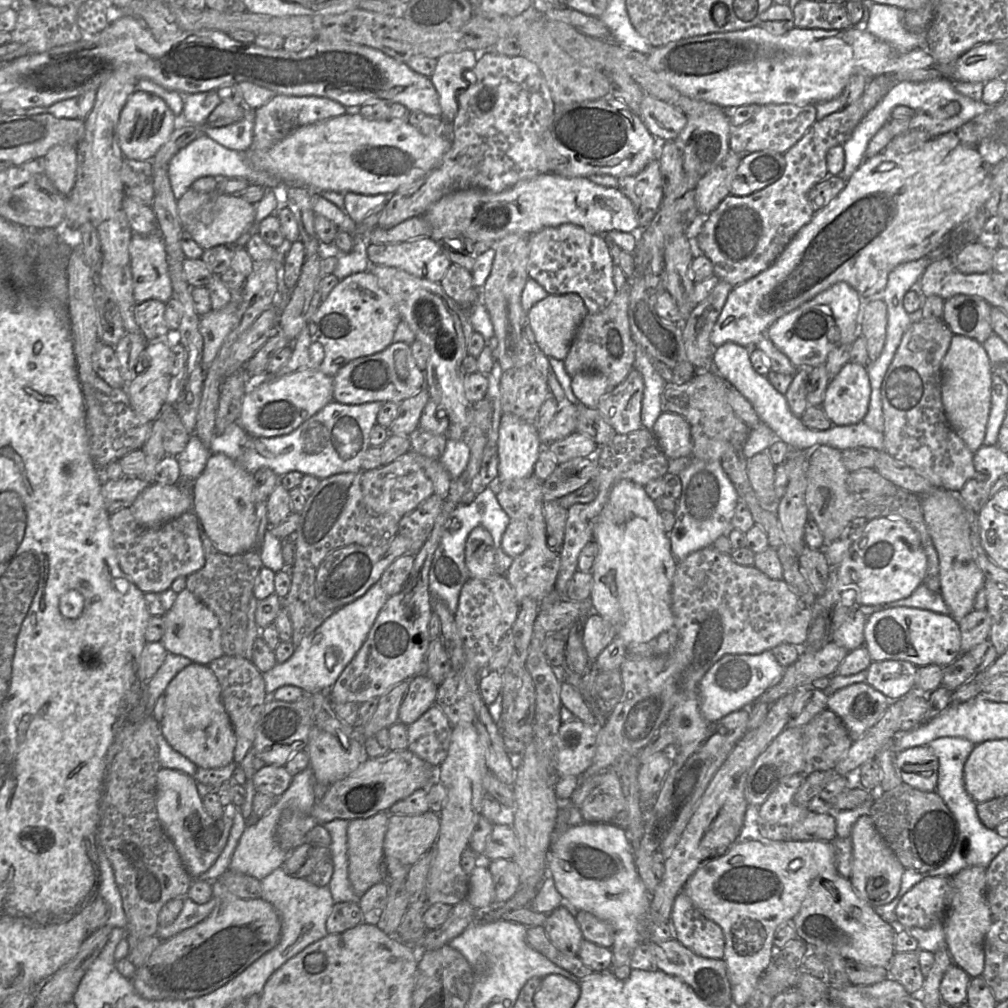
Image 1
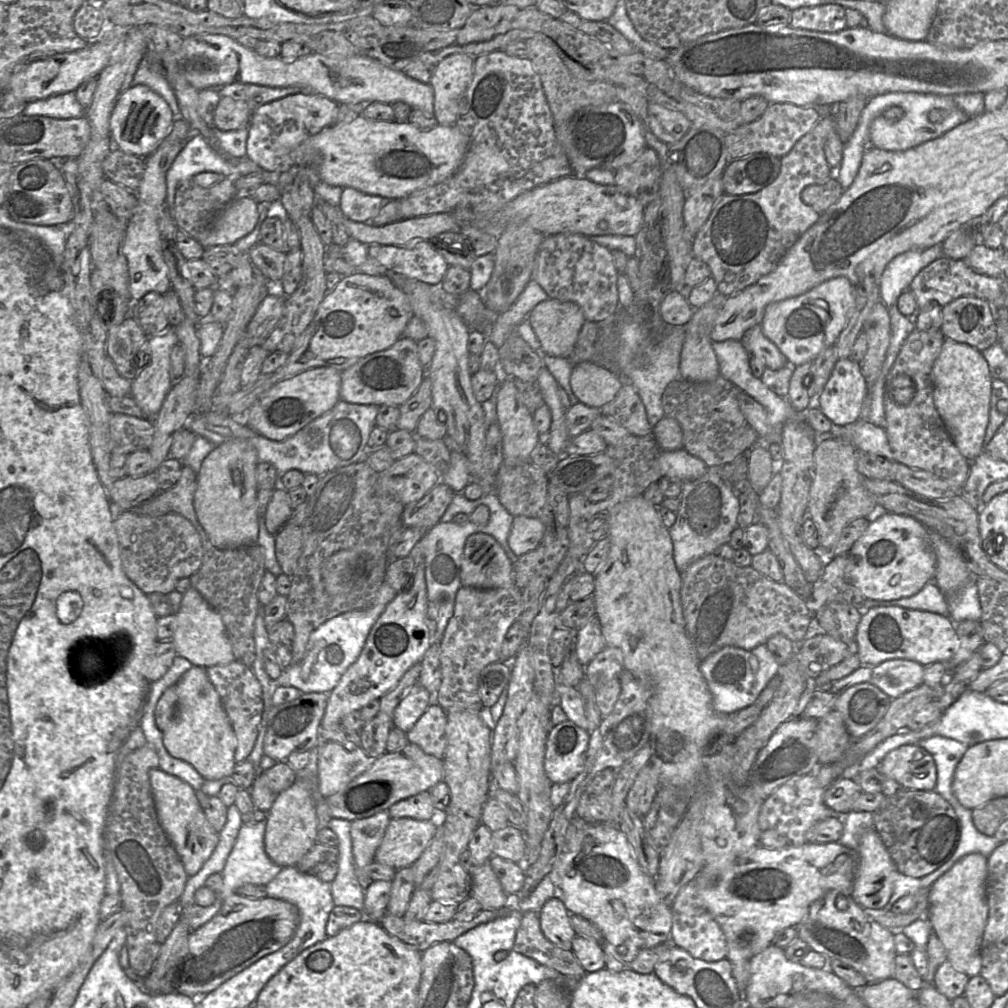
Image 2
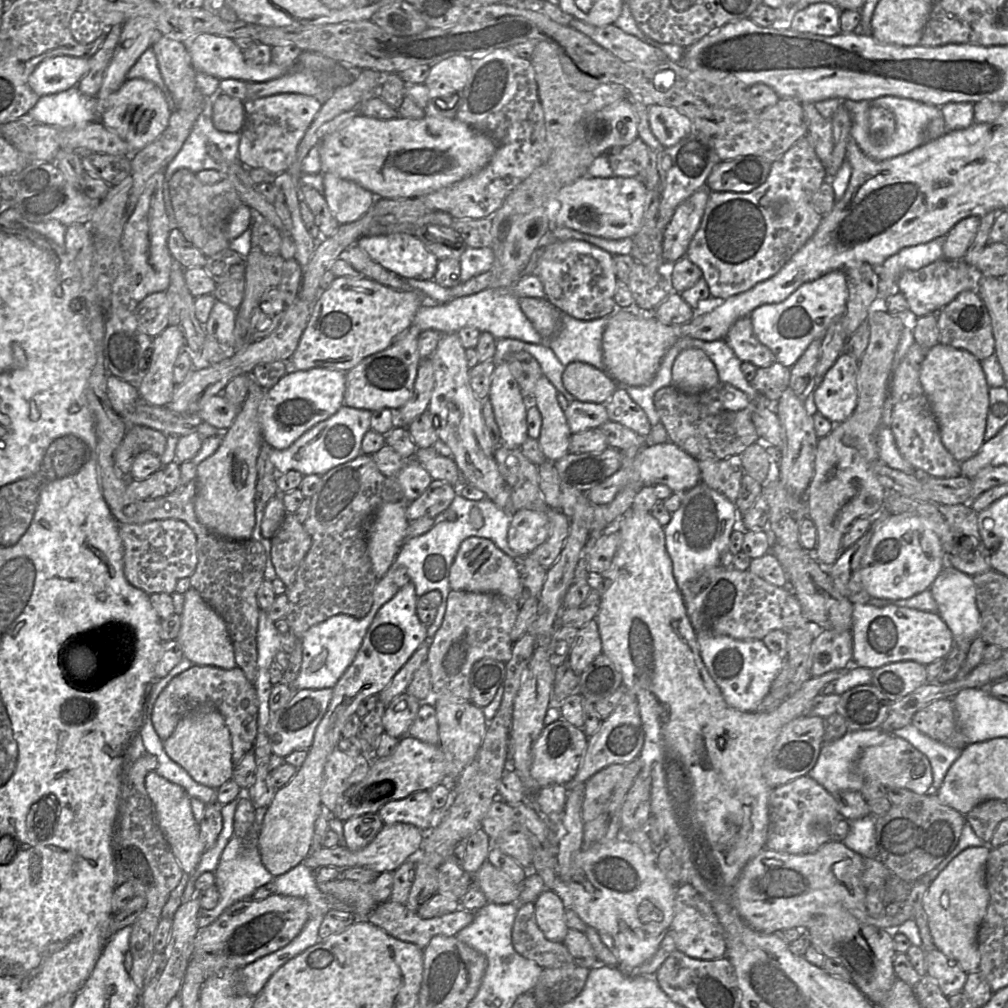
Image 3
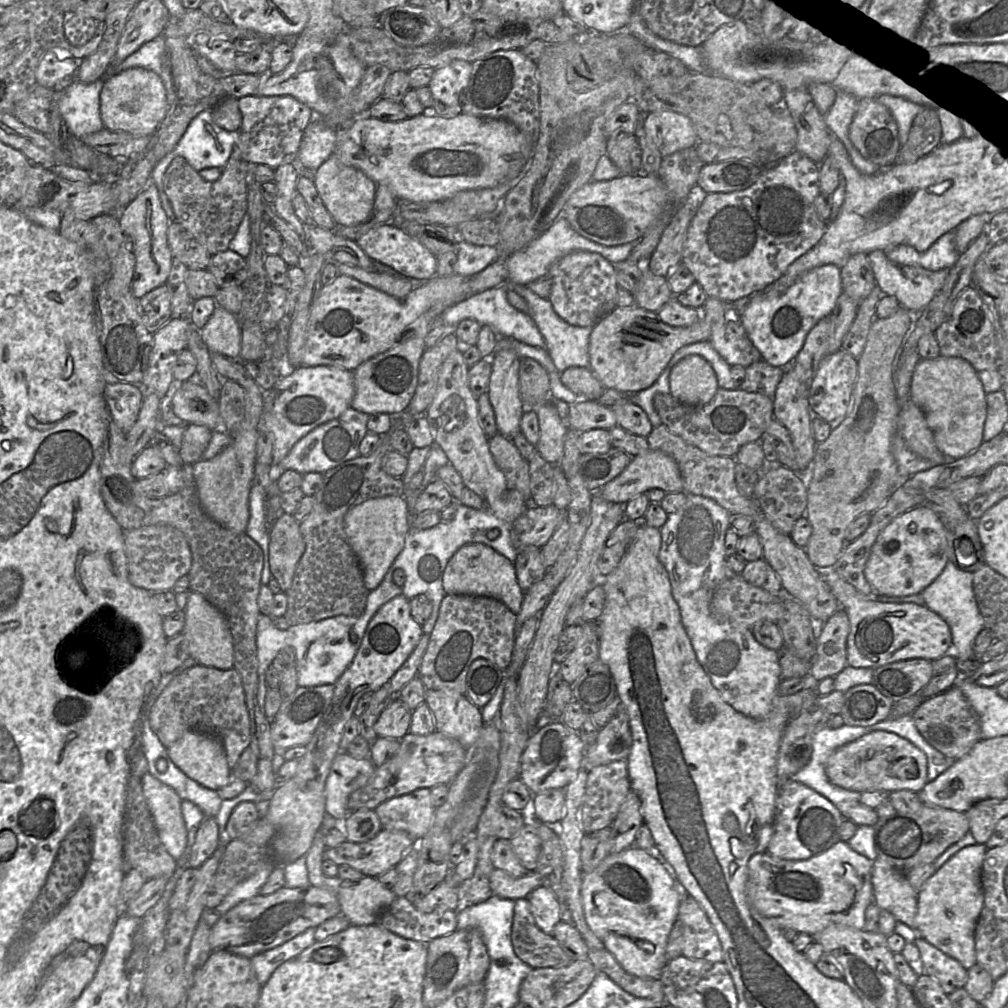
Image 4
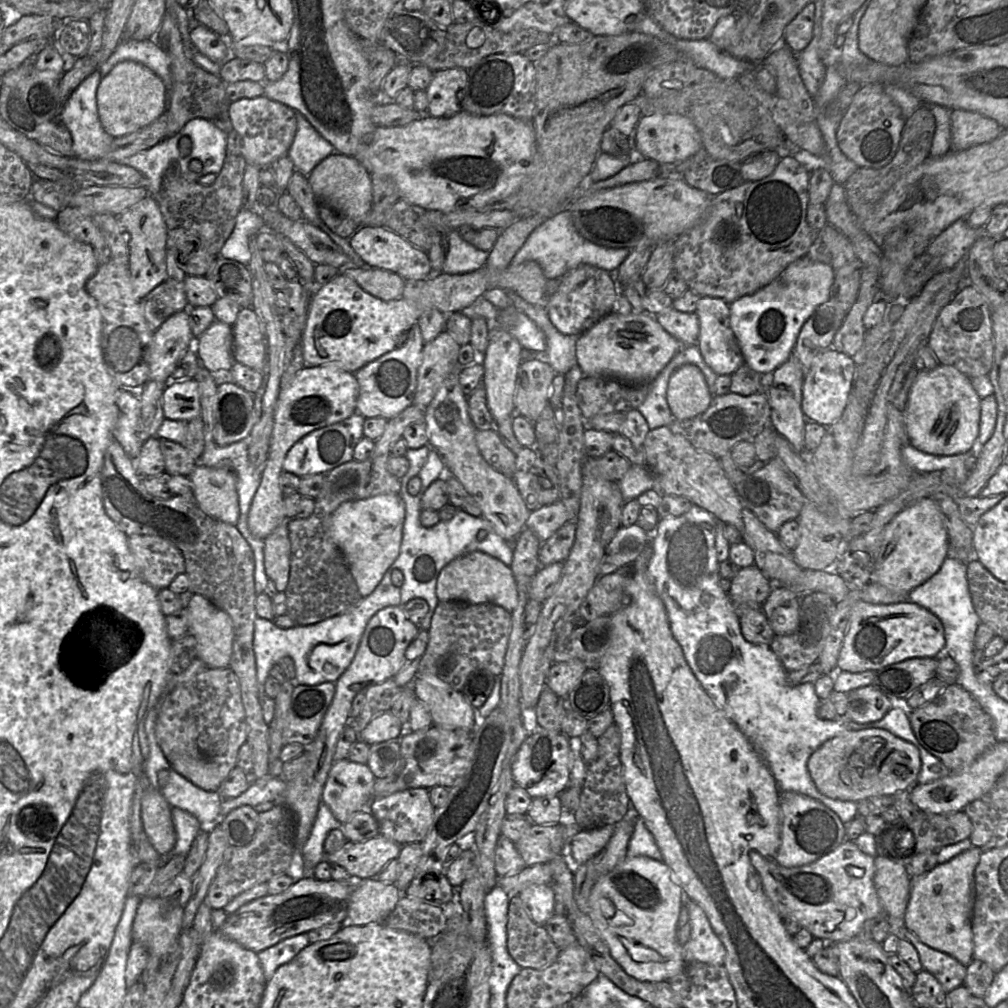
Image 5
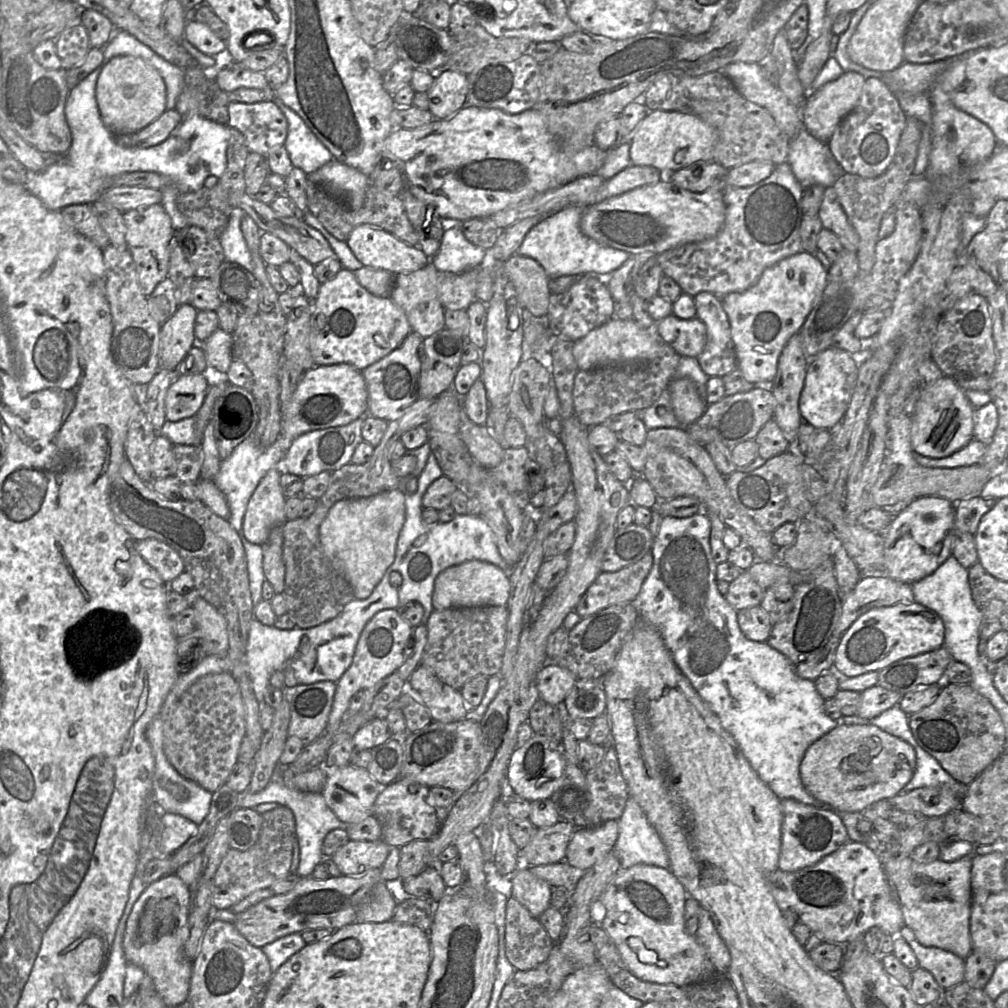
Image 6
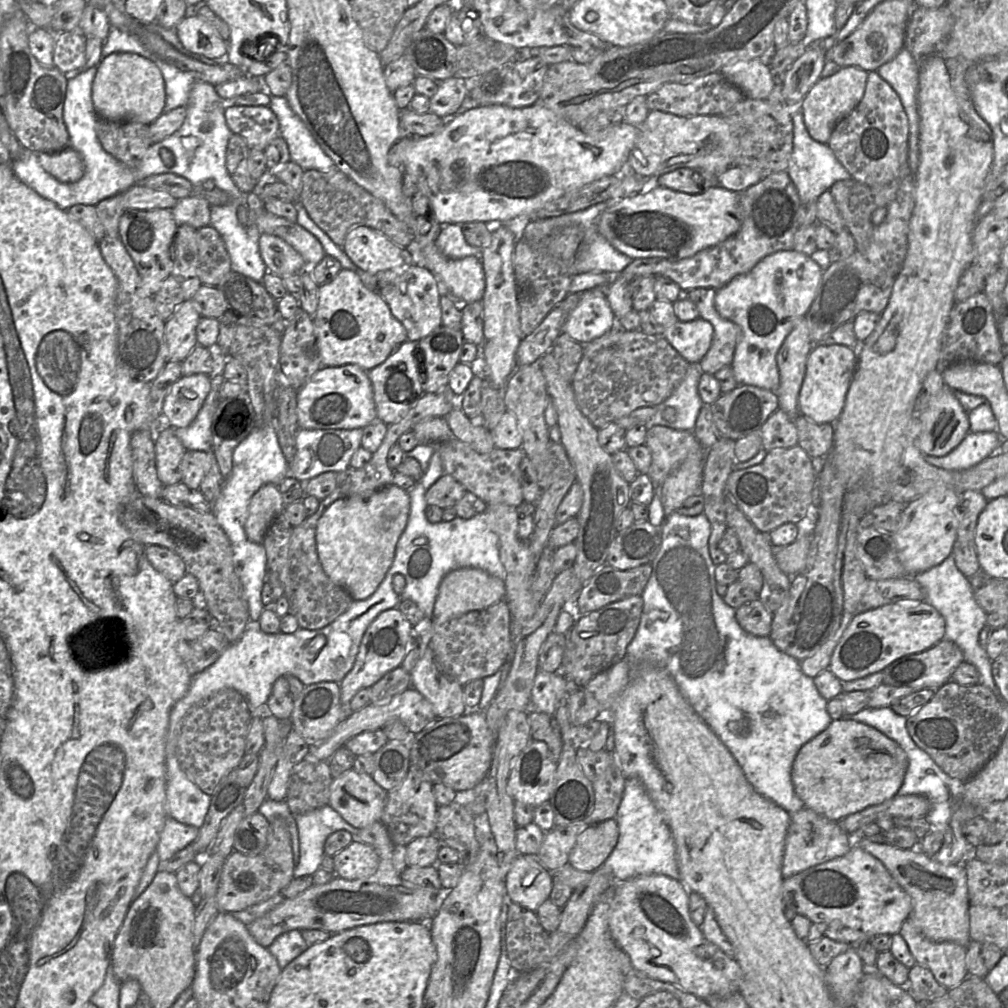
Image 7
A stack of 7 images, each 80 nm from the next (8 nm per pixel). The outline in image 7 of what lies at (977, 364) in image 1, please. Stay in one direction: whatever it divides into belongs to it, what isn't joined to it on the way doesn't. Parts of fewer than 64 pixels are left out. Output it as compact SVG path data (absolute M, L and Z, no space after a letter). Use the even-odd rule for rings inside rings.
M947 387L931 398L919 419L921 432L918 447L926 456L947 455L970 432L968 412Z

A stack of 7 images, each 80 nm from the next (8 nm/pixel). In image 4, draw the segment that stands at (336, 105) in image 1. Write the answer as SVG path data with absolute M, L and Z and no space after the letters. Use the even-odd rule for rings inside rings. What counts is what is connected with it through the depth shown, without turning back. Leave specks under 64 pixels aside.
M249 95L238 99L238 105L242 121L237 132L237 147L243 159L250 166L266 165L272 169L284 163L295 162L304 131L316 117L314 112L288 95Z

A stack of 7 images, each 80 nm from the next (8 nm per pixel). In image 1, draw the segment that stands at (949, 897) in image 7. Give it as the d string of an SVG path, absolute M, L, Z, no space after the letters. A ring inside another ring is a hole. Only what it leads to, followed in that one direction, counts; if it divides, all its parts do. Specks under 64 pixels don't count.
M972 866L951 877L952 899L943 920L946 948L953 964L963 969L971 978L982 977L984 971L984 940L990 927L986 869L982 866Z

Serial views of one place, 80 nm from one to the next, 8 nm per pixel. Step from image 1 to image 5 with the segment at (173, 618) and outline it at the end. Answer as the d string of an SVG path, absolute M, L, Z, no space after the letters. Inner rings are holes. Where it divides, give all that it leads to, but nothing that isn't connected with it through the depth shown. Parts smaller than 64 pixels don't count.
M196 593L187 609L188 632L197 640L197 657L210 668L228 667L233 645L233 623L229 615Z

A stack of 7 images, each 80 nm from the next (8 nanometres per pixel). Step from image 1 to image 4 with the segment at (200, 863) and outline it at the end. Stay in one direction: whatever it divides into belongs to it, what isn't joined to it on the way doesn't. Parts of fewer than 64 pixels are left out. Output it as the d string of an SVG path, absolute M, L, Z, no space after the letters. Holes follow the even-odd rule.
M146 773L142 780L146 799L159 839L166 851L180 859L187 846L187 829L181 811L182 799L176 791Z

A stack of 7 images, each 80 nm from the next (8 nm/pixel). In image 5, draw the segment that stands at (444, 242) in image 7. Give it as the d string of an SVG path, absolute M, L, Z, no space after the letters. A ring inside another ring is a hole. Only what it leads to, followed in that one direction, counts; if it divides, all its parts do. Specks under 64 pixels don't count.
M457 229L448 233L448 251L442 268L443 273L463 274L486 265L489 251L468 243Z

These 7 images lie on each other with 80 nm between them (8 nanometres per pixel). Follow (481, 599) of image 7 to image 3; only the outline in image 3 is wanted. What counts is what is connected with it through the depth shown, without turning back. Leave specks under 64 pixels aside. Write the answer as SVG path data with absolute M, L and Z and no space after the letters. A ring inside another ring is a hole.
M469 537L461 543L450 568L449 582L453 591L500 593L512 599L520 599L519 562L486 538Z

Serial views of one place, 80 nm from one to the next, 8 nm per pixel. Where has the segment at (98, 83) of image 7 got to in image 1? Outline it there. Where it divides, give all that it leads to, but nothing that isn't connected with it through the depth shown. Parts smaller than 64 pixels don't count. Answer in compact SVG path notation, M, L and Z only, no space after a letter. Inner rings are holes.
M135 90L121 110L117 126L118 143L125 158L151 161L176 128L178 120L158 96Z

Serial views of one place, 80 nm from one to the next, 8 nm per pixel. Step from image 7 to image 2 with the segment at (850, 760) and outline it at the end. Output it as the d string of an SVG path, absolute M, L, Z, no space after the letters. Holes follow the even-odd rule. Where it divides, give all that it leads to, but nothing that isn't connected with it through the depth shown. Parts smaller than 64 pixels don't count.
M903 745L890 751L878 764L879 773L895 780L905 789L932 791L937 781L937 769L932 755L919 745Z

